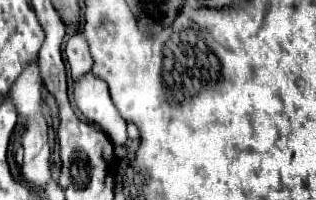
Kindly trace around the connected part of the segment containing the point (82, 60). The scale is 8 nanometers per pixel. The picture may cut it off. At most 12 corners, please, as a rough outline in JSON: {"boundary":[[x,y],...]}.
{"boundary":[[75,32],[65,46],[73,80],[91,72],[87,40]]}

